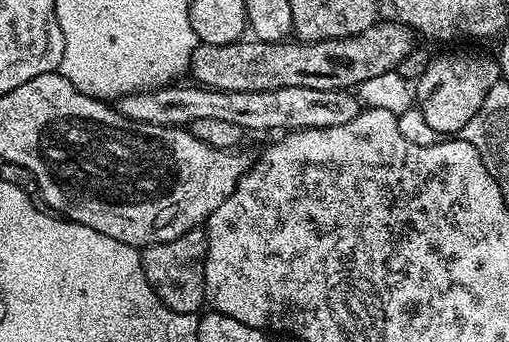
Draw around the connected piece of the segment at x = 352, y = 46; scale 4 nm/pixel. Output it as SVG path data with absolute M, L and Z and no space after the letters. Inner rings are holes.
M398 20L376 21L365 32L349 38L330 38L321 42L288 40L261 42L240 40L233 44L199 44L193 51L189 73L200 86L229 92L265 92L277 88L321 88L346 90L357 88L373 76L398 70L399 65L416 49L416 35Z

